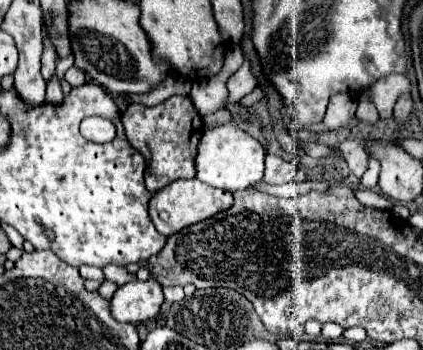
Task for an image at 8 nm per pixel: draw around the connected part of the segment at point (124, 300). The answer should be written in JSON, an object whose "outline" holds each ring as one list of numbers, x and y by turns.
{"outline":[[131,281,115,291,109,301,111,315,119,323,139,325,153,319,163,303,163,287,157,281]]}

